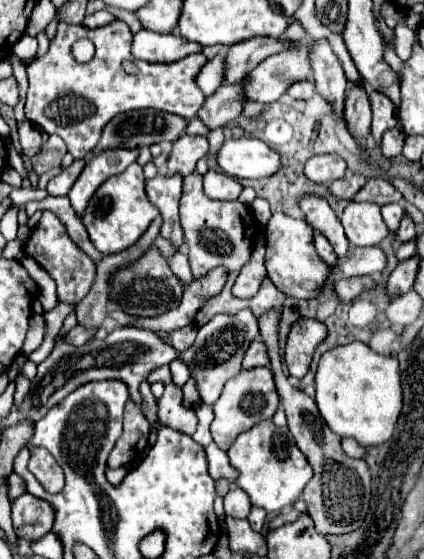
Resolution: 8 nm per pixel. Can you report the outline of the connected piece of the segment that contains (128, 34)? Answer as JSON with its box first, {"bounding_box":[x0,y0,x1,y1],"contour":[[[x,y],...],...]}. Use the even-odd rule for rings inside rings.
{"bounding_box":[26,21,208,159],"contour":[[[114,21],[104,27],[88,29],[84,25],[58,25],[54,43],[44,57],[28,65],[28,97],[26,119],[38,125],[46,133],[56,133],[64,139],[74,159],[84,159],[102,135],[102,127],[118,113],[128,109],[158,109],[194,119],[204,103],[202,91],[198,91],[194,77],[208,61],[202,53],[188,55],[174,63],[148,63],[130,55],[133,34],[124,21]],[[88,37],[96,45],[96,57],[90,63],[80,65],[72,55],[72,43]],[[131,59],[138,65],[138,75],[128,75],[122,69],[122,61]]]}

